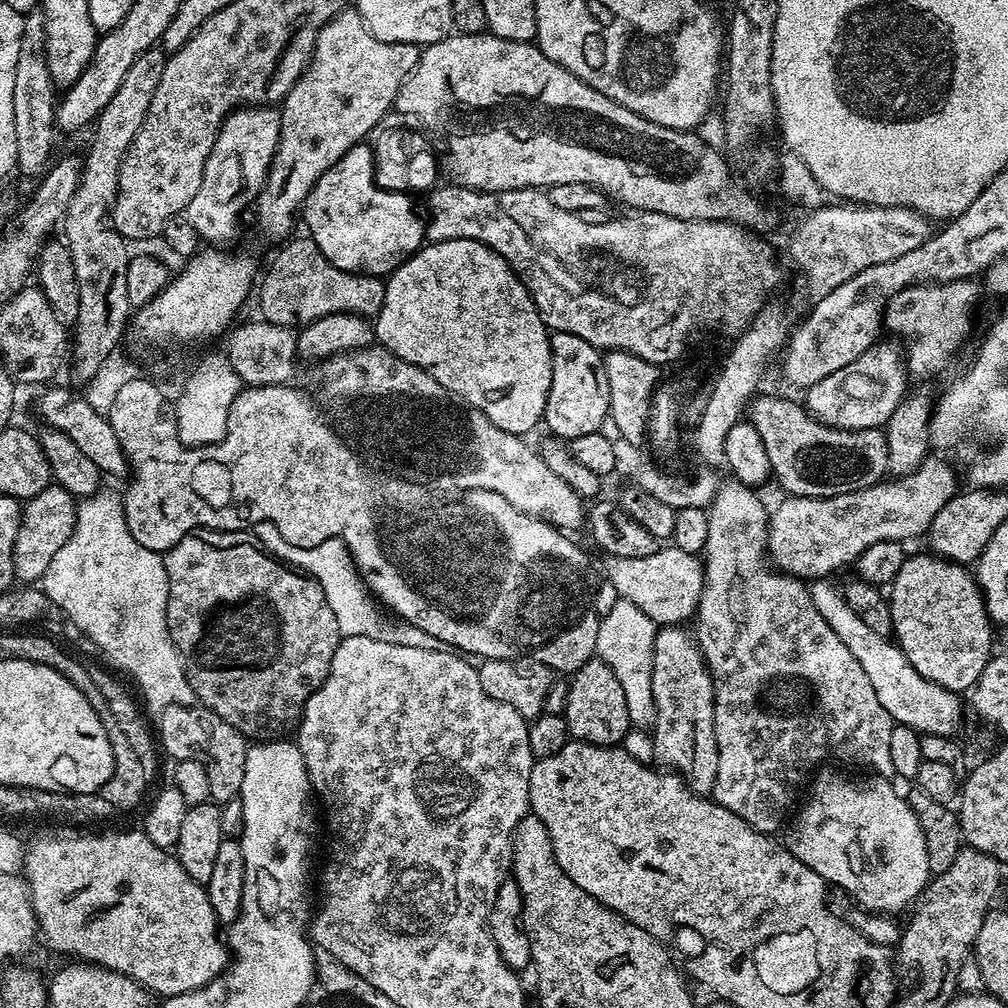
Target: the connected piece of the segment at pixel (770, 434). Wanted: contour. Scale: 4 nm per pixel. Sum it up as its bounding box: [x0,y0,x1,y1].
[746,396,888,496]

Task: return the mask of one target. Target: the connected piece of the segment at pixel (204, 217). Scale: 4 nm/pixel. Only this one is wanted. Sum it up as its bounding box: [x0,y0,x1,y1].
[186,106,279,246]

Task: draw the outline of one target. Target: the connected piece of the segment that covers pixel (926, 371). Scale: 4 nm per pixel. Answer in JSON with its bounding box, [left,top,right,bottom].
[882,279,982,377]

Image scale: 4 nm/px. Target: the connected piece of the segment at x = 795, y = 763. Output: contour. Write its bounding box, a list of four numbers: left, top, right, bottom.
[694,478,895,834]

